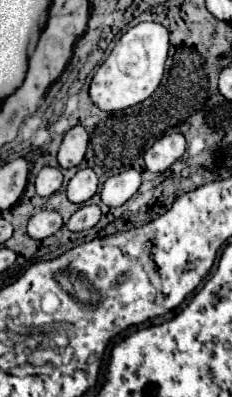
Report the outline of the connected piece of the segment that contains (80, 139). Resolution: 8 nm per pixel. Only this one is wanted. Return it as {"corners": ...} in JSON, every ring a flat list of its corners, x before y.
{"corners":[[73,126,65,136,63,142,59,146,59,154,57,160,61,164,61,168,73,168,77,166,87,150,89,144,89,134,85,132,83,126]]}

